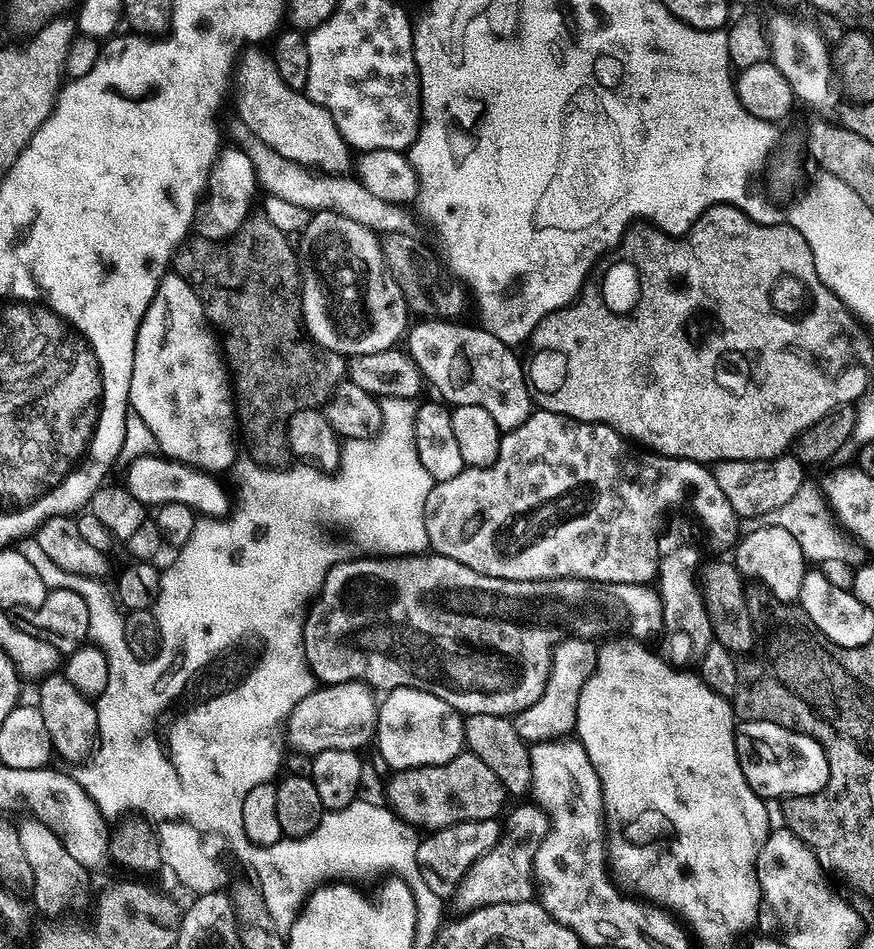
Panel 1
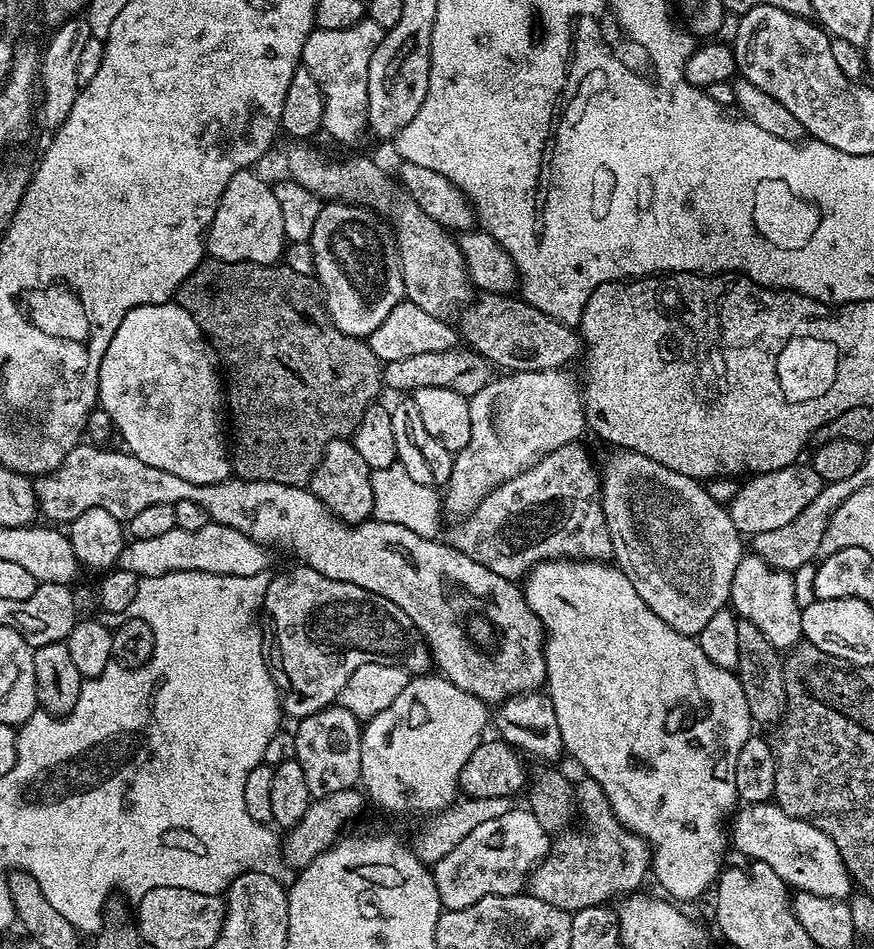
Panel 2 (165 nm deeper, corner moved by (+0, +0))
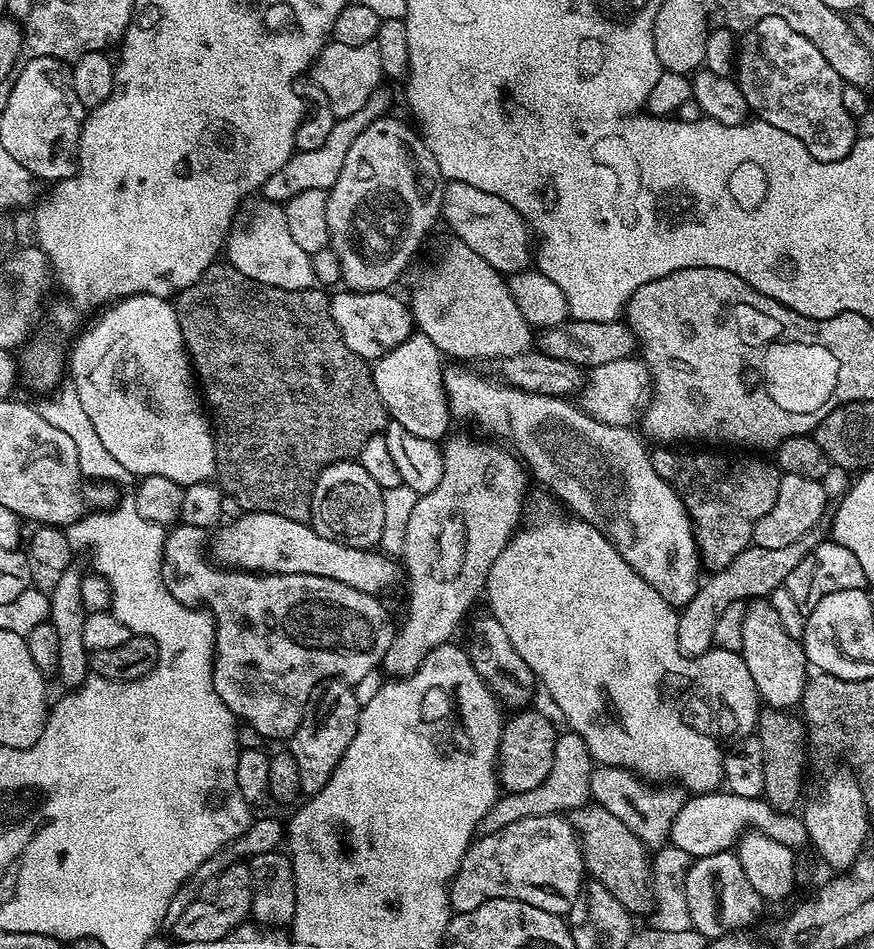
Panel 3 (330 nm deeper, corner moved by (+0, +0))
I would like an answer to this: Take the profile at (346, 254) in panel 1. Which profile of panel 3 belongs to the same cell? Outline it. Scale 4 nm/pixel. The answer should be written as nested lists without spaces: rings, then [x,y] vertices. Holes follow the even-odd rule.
[[[392,114],[381,116],[373,124],[366,126],[366,130],[362,130],[362,134],[358,134],[358,138],[354,138],[350,150],[346,150],[346,162],[342,162],[342,170],[338,174],[338,182],[334,182],[334,186],[327,189],[328,201],[326,202],[326,226],[328,227],[330,252],[337,256],[336,264],[340,267],[340,276],[348,283],[345,285],[351,291],[383,292],[393,287],[391,284],[399,278],[404,267],[408,264],[408,259],[419,250],[420,243],[424,240],[424,235],[435,226],[436,220],[438,224],[441,219],[444,206],[445,183],[445,177],[441,176],[438,170],[438,162],[434,162],[434,154],[430,154],[430,150],[424,144],[424,137],[420,135],[415,127],[409,126],[407,128],[402,121],[395,120]]]

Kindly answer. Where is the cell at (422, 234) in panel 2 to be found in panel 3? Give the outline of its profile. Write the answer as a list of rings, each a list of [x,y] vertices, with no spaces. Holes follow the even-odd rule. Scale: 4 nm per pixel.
[[[455,238],[449,241],[444,248],[444,257],[421,274],[420,281],[412,292],[410,307],[415,327],[426,338],[430,338],[430,342],[434,342],[434,346],[438,346],[445,357],[453,356],[451,359],[456,362],[480,359],[498,362],[504,356],[529,351],[534,344],[534,329],[526,322],[522,310],[518,310],[518,302],[514,302],[510,294],[507,279],[501,272],[494,270],[486,258],[474,254],[466,242]]]

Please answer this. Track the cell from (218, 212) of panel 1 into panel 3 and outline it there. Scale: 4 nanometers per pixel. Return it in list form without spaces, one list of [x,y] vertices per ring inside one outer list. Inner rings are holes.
[[[260,202],[256,213],[249,218],[248,225],[239,228],[237,227],[226,241],[226,260],[234,270],[246,274],[246,278],[254,278],[254,282],[262,282],[266,286],[278,286],[282,290],[306,290],[317,283],[316,268],[312,265],[313,257],[294,243],[290,229],[286,226],[283,207],[274,202]]]

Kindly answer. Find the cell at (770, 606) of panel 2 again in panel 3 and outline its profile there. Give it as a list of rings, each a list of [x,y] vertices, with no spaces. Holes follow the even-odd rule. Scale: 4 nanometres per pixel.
[[[767,599],[753,600],[745,607],[742,646],[746,670],[750,670],[750,678],[754,678],[761,701],[770,708],[795,709],[804,692],[804,683],[808,681],[810,665],[803,643],[797,637],[786,634],[786,626],[782,626],[780,621],[780,612],[774,610]]]

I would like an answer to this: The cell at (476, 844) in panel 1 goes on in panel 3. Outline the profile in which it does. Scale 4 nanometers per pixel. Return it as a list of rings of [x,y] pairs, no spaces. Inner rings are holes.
[[[563,815],[522,818],[522,822],[510,822],[510,826],[494,834],[473,839],[458,870],[452,875],[448,886],[448,903],[453,913],[469,912],[482,906],[482,902],[487,900],[506,898],[530,902],[530,906],[538,906],[538,910],[567,917],[570,906],[574,906],[574,898],[578,898],[578,890],[585,879],[584,855],[580,849],[580,840],[572,829],[571,819]]]

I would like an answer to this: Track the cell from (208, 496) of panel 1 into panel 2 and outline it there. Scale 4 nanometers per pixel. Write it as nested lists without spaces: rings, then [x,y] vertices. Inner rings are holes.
[[[81,442],[66,454],[66,458],[50,473],[50,478],[37,479],[34,487],[43,519],[48,522],[71,522],[78,518],[78,514],[86,514],[86,510],[101,508],[114,514],[114,518],[126,522],[134,518],[134,514],[146,510],[146,506],[177,504],[183,500],[198,502],[198,506],[206,510],[209,521],[233,527],[234,530],[248,535],[250,539],[268,546],[280,543],[300,559],[297,561],[318,570],[318,574],[326,574],[326,578],[350,582],[354,586],[362,586],[362,590],[370,590],[382,598],[390,598],[394,606],[406,610],[410,622],[427,644],[428,655],[435,671],[454,686],[458,686],[458,690],[474,694],[474,698],[483,700],[485,704],[499,706],[512,696],[537,691],[547,681],[544,626],[534,614],[534,610],[530,610],[521,585],[502,578],[502,574],[494,574],[494,570],[486,570],[482,562],[466,558],[466,554],[452,547],[451,543],[440,544],[439,539],[422,538],[406,526],[382,522],[375,518],[369,518],[360,524],[346,524],[307,487],[299,488],[286,486],[282,482],[258,482],[239,478],[229,478],[217,484],[195,484],[177,478],[175,474],[166,470],[146,466],[146,462],[134,458],[127,450],[119,451],[111,452],[108,448],[95,448],[92,444]],[[468,608],[477,608],[480,611],[478,613],[482,614],[483,619],[487,620],[493,629],[500,628],[500,645],[497,646],[496,652],[483,652],[480,646],[470,639],[466,624],[463,623]]]

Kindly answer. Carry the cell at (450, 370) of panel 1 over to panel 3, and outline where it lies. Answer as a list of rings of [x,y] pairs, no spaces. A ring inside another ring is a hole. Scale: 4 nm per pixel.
[[[391,291],[383,292],[332,292],[328,309],[350,350],[363,360],[375,362],[381,360],[394,346],[406,342],[414,331],[414,321],[411,307],[404,304]]]

